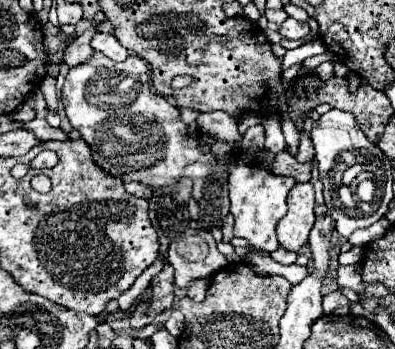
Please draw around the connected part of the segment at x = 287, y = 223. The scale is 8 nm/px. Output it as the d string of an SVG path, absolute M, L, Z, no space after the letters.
M296 183L288 193L288 213L278 221L276 235L284 249L300 251L314 225L314 187Z

